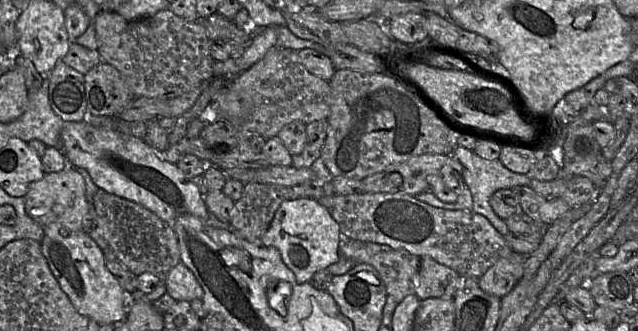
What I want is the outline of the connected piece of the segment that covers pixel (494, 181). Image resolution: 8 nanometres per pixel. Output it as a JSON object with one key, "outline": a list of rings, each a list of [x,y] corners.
{"outline":[[[457,145],[454,149],[453,156],[459,160],[463,166],[462,179],[463,188],[462,194],[456,202],[446,203],[441,201],[432,192],[427,191],[414,196],[416,199],[425,202],[433,207],[446,210],[469,210],[484,216],[493,227],[502,235],[507,235],[510,231],[506,225],[506,221],[501,219],[492,209],[490,199],[492,195],[501,189],[511,189],[516,186],[530,186],[532,178],[529,174],[515,173],[506,168],[500,159],[487,160],[476,154],[475,151]]]}

